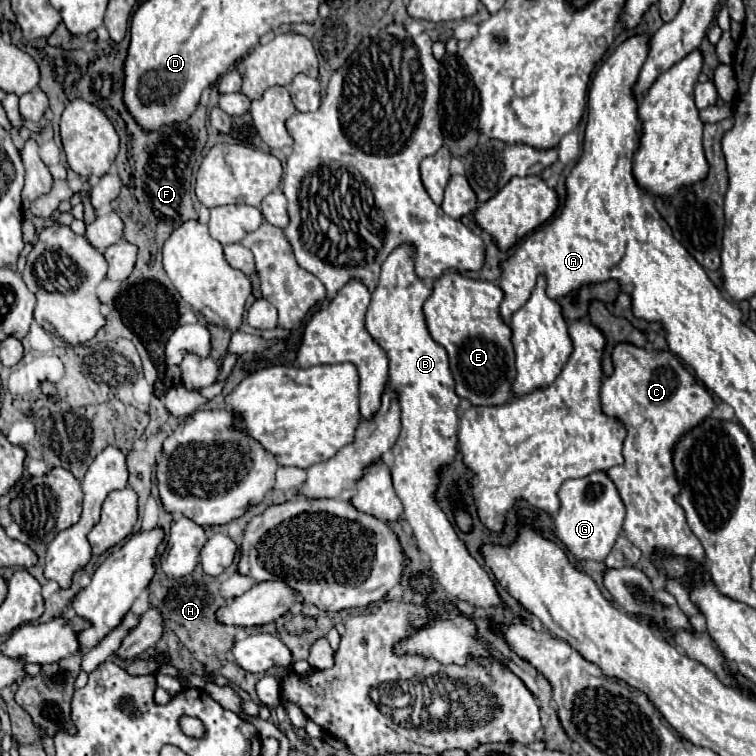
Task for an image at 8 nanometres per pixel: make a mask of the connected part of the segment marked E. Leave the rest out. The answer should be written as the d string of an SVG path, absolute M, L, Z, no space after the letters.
M451 270L433 284L433 294L423 304L433 340L449 354L455 392L473 406L501 406L513 400L517 368L511 328L499 312L503 298L505 292L497 284L487 280L471 280Z

